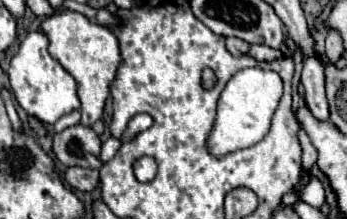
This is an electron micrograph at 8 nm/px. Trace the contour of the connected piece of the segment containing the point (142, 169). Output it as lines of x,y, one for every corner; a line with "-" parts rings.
143,156
143,158
139,158
139,160
135,162
133,170
135,170
135,176
137,176
137,180
139,180
139,182
151,182
151,180
155,178
157,164
155,164
155,160
153,160
153,158

